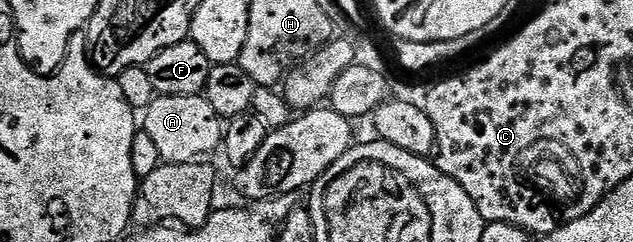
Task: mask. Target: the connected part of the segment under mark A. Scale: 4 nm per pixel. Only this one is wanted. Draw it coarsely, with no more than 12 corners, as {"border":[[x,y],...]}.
{"border":[[206,94],[156,95],[142,112],[163,163],[220,150]]}

